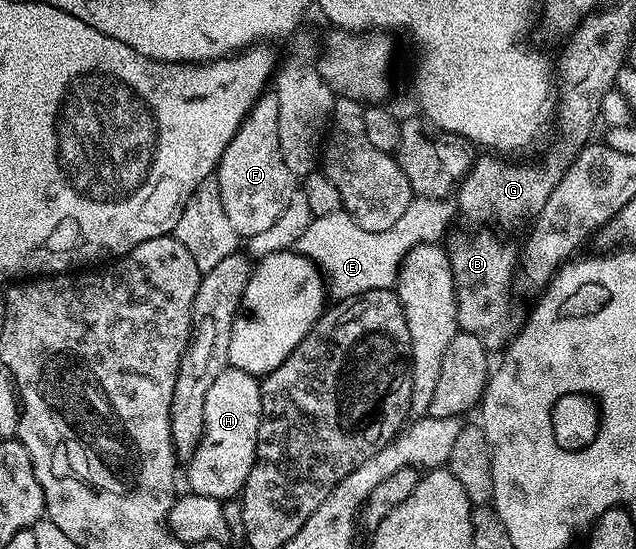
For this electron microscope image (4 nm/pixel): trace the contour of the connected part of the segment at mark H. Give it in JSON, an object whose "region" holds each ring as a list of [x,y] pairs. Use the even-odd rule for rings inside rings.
{"region":[[[229,366],[210,384],[204,409],[204,435],[199,448],[187,463],[188,487],[193,494],[217,500],[235,499],[243,491],[256,459],[258,428],[262,416],[261,379],[250,372]]]}

